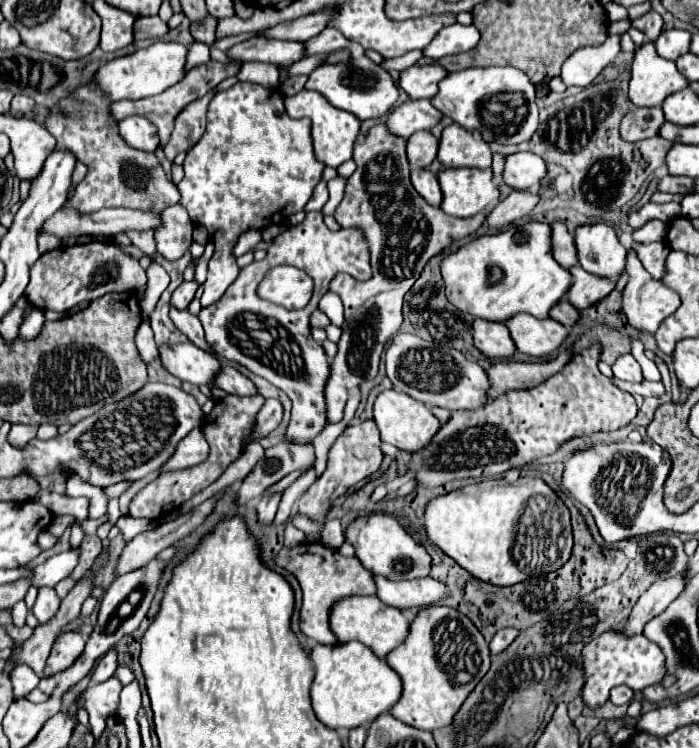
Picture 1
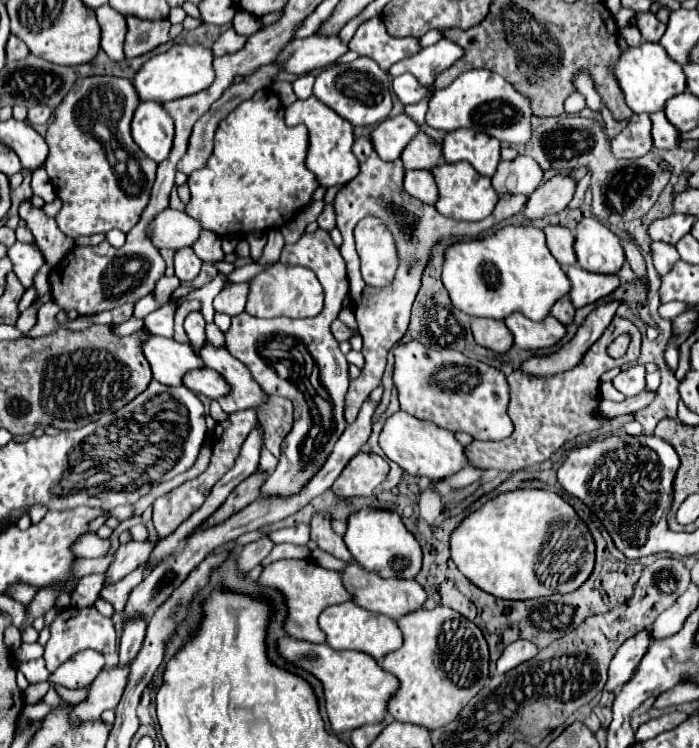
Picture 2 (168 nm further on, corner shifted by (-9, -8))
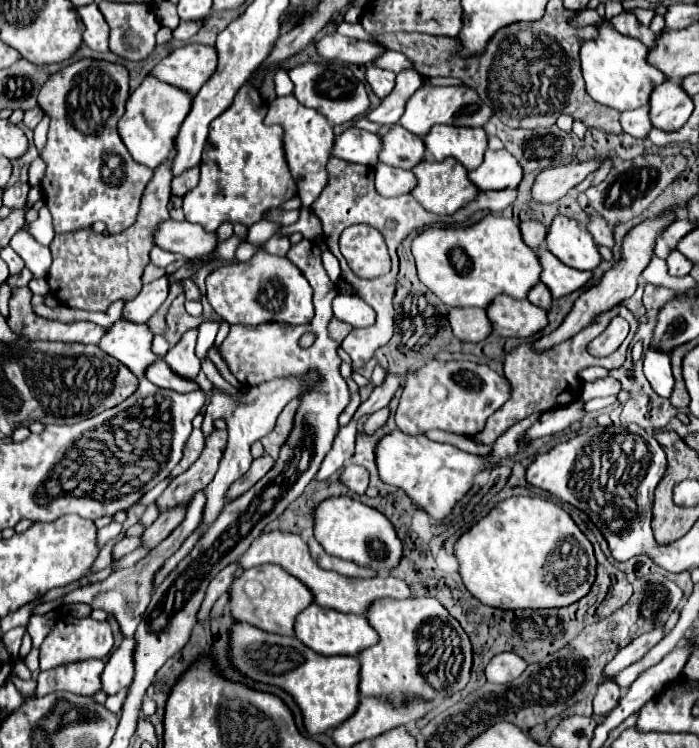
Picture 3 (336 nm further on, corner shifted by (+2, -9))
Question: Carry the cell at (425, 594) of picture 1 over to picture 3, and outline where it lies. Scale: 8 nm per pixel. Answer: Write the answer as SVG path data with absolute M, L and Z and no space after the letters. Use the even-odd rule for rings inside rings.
M270 531L270 533L262 533L260 537L256 537L250 545L250 549L238 559L238 567L240 569L250 569L256 565L264 565L264 563L272 563L272 565L280 565L284 571L288 571L290 575L294 575L296 579L300 579L310 593L314 595L314 601L322 607L328 609L336 609L342 613L356 613L356 615L364 615L364 609L368 609L368 605L380 597L396 597L396 599L406 599L410 595L408 585L402 579L390 577L390 575L382 575L382 577L374 577L374 579L352 579L346 575L340 575L336 571L326 571L322 569L308 551L306 541L296 535L296 533L286 533L286 531Z

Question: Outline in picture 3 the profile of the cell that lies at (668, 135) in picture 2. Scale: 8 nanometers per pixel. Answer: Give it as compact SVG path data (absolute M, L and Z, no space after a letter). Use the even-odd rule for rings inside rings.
M640 107L640 109L630 109L630 111L624 111L620 115L620 125L622 129L632 135L632 137L638 137L638 139L644 139L648 135L648 129L652 127L650 123L650 117L648 117L648 107Z

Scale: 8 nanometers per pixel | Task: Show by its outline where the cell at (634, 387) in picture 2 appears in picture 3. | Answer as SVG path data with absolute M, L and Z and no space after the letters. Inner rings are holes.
M604 377L604 379L596 379L592 383L584 383L582 385L582 399L590 401L594 397L608 397L608 395L618 395L620 393L620 381L616 381L614 377Z

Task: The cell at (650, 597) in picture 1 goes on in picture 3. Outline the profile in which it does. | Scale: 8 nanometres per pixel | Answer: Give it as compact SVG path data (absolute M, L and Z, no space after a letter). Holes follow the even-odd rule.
M602 681L598 693L594 695L594 715L606 717L620 701L622 691L614 681Z

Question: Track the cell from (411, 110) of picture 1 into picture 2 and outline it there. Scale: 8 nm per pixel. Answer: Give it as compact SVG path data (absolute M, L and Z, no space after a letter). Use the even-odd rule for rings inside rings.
M407 114L395 116L395 118L387 118L383 120L371 134L371 140L375 144L377 154L391 162L395 158L401 156L403 148L419 134L419 124L409 118Z

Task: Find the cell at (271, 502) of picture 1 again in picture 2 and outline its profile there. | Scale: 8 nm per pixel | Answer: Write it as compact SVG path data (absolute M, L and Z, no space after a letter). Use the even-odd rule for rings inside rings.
M263 536L263 538L259 538L259 540L255 540L255 542L247 544L247 546L243 546L243 550L239 552L239 560L237 560L239 568L243 572L249 572L251 568L255 568L271 552L273 546L275 544L273 544L273 540L269 536Z

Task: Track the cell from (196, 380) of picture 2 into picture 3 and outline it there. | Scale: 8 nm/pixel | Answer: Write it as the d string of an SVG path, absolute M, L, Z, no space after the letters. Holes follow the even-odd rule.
M158 359L156 363L152 363L144 377L158 385L160 389L172 389L176 393L190 393L190 391L196 391L198 389L198 383L196 381L180 381L180 377L174 377L174 373L168 369L166 361L164 359Z

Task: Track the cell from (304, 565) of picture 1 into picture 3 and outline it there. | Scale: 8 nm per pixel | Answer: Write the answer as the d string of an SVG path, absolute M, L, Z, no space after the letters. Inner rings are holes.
M258 565L248 571L244 571L240 577L236 577L228 589L230 593L230 613L238 621L246 621L262 631L278 633L278 635L294 635L294 619L296 615L306 609L312 603L312 593L308 593L306 585L300 585L296 577L290 573L284 573L278 565ZM256 581L262 587L262 593L256 597L248 597L246 583Z

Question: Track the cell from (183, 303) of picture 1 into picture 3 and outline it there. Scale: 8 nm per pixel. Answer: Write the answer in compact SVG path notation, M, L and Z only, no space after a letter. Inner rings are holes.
M196 329L186 331L186 335L180 339L180 343L176 347L172 347L164 361L168 363L168 367L182 379L190 379L194 381L196 375L200 373L200 361L194 355L194 345L196 345Z

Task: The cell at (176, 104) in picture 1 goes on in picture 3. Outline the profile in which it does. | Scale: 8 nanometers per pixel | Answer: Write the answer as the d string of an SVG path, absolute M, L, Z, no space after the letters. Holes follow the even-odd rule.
M166 161L160 169L154 171L154 177L144 191L136 223L116 235L104 237L94 233L92 227L70 233L56 233L54 241L50 243L52 267L48 273L48 285L62 305L84 311L106 311L114 301L128 303L140 293L142 271L148 265L148 253L154 247L154 233L160 223L170 219L170 181L172 179L168 177Z

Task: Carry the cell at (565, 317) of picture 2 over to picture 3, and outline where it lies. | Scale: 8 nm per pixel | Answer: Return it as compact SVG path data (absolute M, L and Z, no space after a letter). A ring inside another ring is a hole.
M542 283L534 285L530 291L528 291L528 301L542 307L542 309L550 309L550 303L552 303L552 295L550 295L550 289Z

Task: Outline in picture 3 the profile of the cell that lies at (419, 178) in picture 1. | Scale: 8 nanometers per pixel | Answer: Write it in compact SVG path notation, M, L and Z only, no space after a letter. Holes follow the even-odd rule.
M376 163L372 169L376 175L376 191L384 197L396 197L396 195L410 193L410 189L416 185L416 177L412 171L396 169L384 163Z

